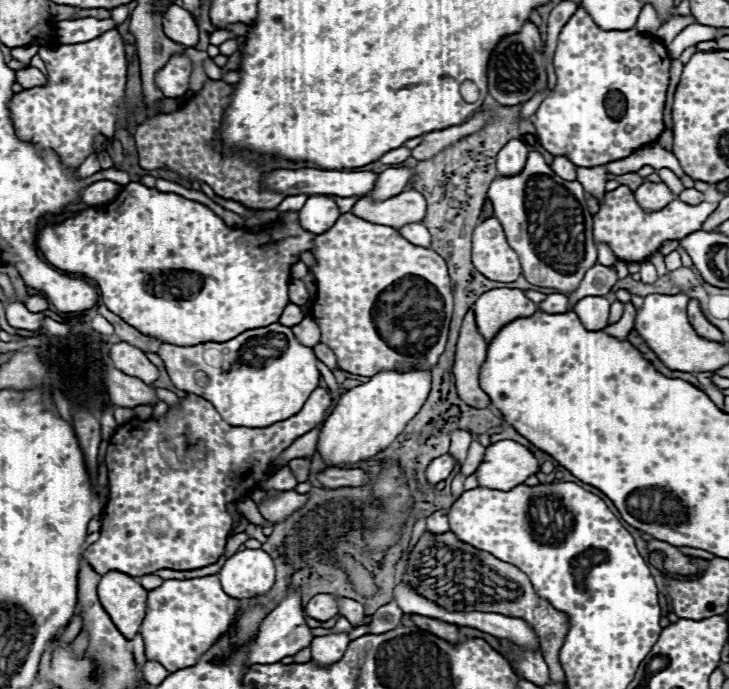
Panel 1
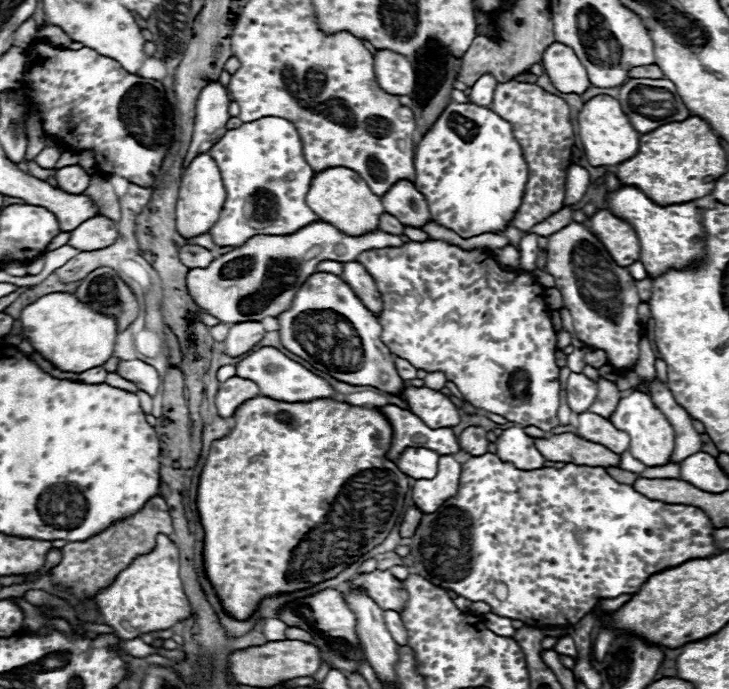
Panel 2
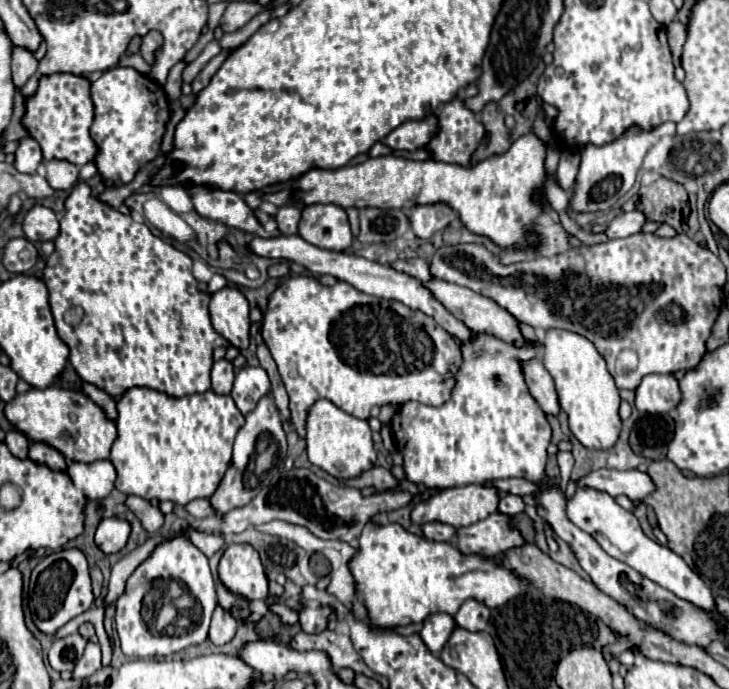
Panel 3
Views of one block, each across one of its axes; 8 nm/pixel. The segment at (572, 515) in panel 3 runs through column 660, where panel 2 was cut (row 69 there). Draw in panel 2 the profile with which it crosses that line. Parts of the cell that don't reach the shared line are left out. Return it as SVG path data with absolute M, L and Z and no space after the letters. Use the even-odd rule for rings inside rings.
M554 42L542 54L542 66L552 84L564 94L584 94L590 88L588 72L572 48Z

